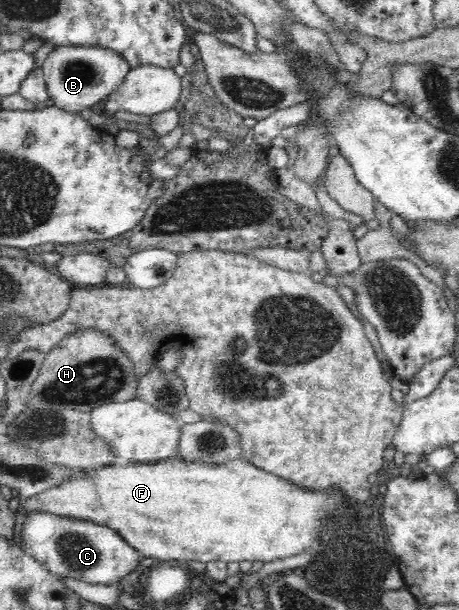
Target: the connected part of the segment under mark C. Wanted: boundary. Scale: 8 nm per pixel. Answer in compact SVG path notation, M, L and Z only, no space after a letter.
M32 511L26 514L20 533L20 547L32 556L40 565L44 566L53 576L57 578L74 578L88 584L110 586L114 581L120 582L140 561L140 555L130 547L116 531L103 525L96 525L91 521L79 521L71 517L59 517L50 513Z

